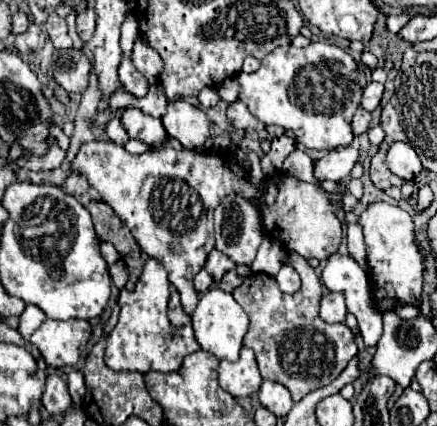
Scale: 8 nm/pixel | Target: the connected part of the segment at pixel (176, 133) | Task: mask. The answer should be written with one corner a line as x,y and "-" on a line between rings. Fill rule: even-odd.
185,99
169,101
167,113
161,121
167,135
189,149
199,149
211,135
211,125
203,109
187,103

